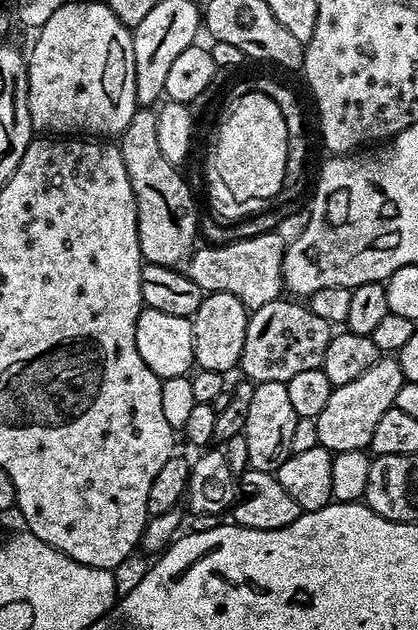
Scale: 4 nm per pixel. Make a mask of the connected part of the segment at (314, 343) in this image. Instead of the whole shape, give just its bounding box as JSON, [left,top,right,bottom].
[239,298,333,384]

